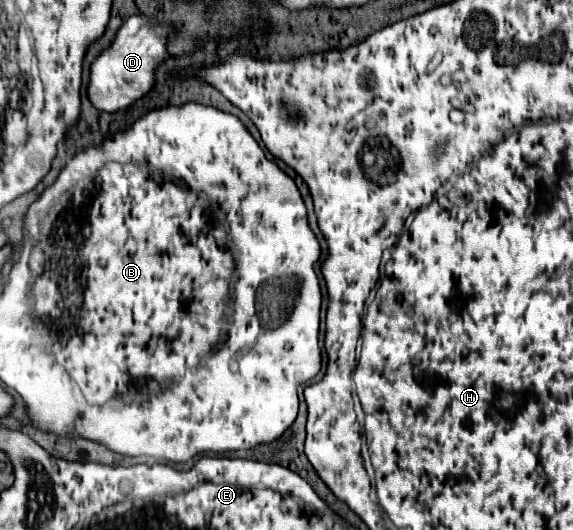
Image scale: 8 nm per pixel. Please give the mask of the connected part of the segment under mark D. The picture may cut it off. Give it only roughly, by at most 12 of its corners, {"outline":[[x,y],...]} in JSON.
{"outline":[[130,16],[90,68],[88,98],[128,108],[154,84],[170,26]]}

